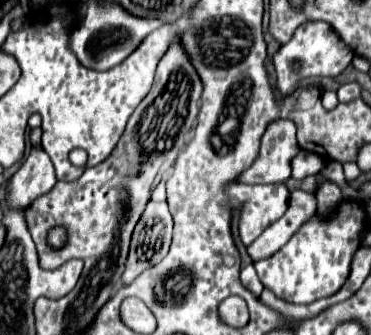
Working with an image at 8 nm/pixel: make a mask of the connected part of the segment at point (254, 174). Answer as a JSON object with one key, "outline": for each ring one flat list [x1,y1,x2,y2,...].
{"outline":[[273,120,263,138,255,162,237,176,243,184,275,184,291,176,291,160,299,154,295,124,289,120]]}

